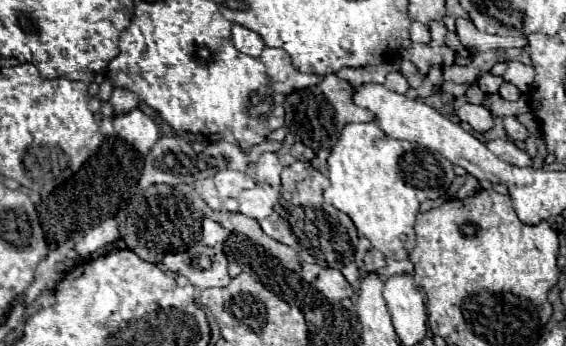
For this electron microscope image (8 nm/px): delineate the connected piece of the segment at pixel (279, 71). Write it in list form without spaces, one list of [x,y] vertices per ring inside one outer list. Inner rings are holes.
[[[266,47],[260,55],[260,59],[264,61],[266,69],[268,69],[268,77],[270,77],[270,85],[274,91],[288,95],[294,93],[298,89],[306,89],[306,87],[314,87],[318,83],[318,75],[302,75],[290,61],[288,53],[274,49],[274,47]]]

